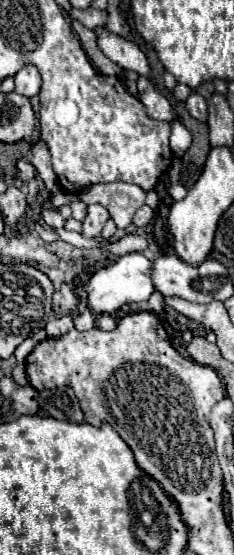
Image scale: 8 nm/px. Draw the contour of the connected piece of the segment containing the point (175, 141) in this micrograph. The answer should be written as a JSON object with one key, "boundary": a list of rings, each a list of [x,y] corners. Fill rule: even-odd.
{"boundary":[[[180,120],[172,122],[172,134],[170,134],[170,148],[176,156],[182,156],[188,148],[190,148],[192,136],[190,132],[184,128],[184,124]]]}

